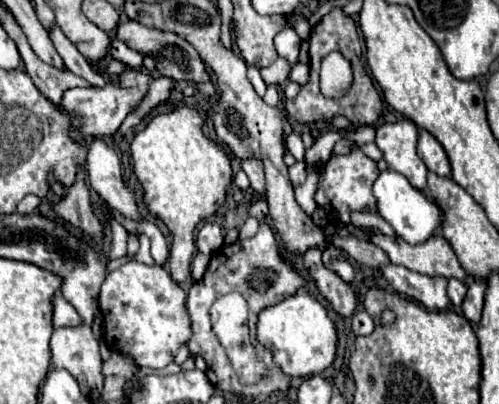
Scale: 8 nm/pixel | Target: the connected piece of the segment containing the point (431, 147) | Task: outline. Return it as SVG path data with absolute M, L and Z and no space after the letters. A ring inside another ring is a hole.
M428 131L418 133L418 155L428 167L428 171L442 175L442 177L450 175L450 161L448 161L444 147Z

